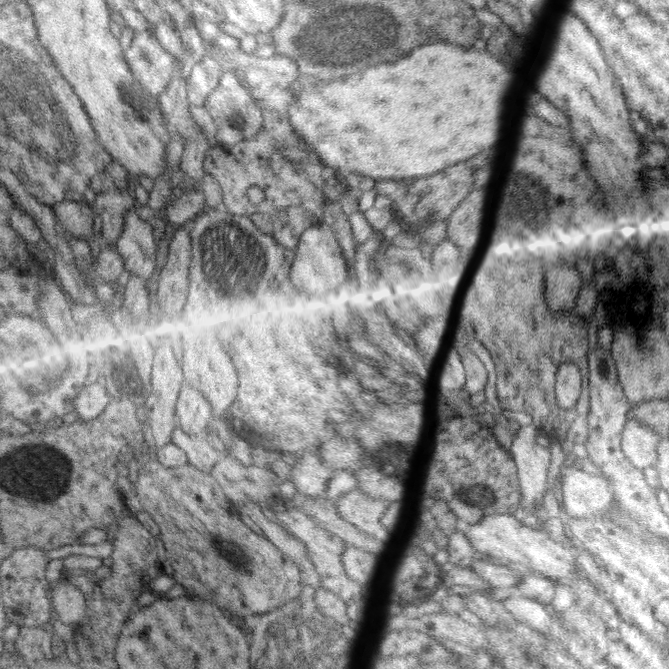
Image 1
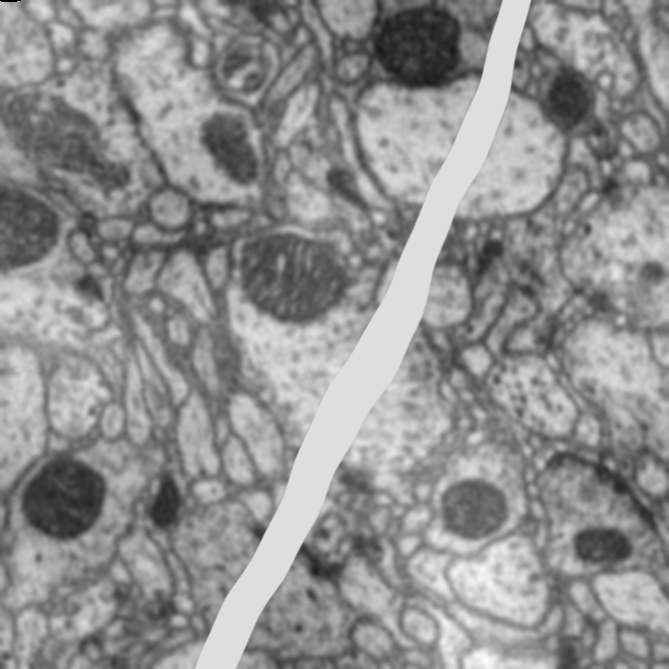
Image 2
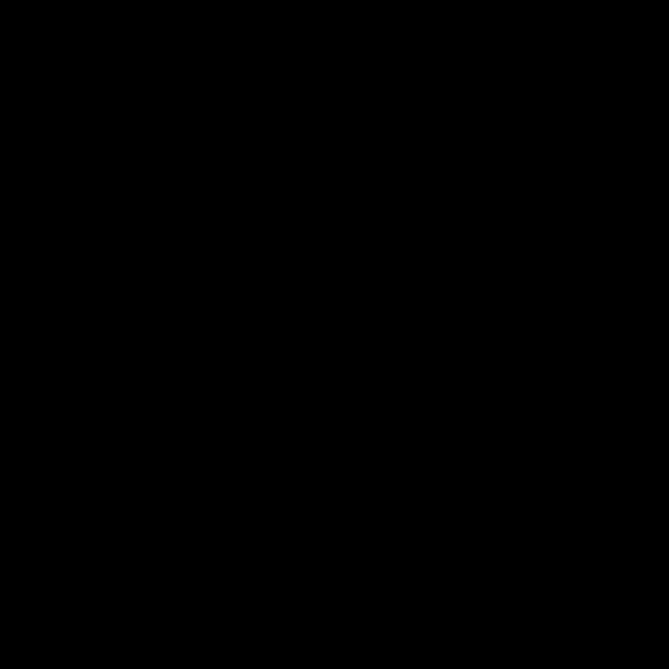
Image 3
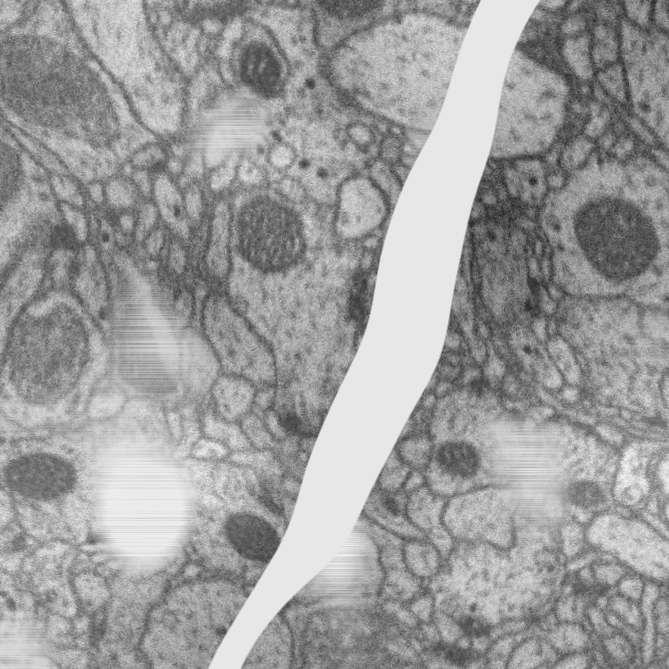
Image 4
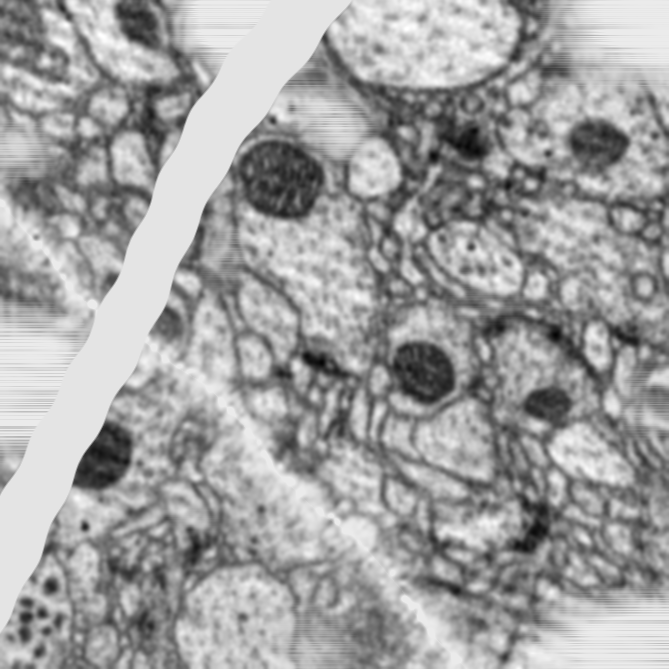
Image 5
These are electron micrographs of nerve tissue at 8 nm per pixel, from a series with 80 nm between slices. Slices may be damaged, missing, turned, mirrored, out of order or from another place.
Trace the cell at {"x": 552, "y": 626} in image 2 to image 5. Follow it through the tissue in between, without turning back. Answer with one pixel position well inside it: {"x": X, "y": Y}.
{"x": 442, "y": 487}

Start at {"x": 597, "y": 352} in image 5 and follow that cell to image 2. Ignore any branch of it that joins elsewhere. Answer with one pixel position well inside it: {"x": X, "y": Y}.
{"x": 654, "y": 478}

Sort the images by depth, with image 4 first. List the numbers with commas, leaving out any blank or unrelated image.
4, 1, 5, 2

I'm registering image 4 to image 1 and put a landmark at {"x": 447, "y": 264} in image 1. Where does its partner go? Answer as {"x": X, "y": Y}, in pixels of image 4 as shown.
{"x": 539, "y": 252}

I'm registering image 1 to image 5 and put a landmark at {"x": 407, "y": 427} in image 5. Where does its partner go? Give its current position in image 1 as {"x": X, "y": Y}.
{"x": 377, "y": 512}

